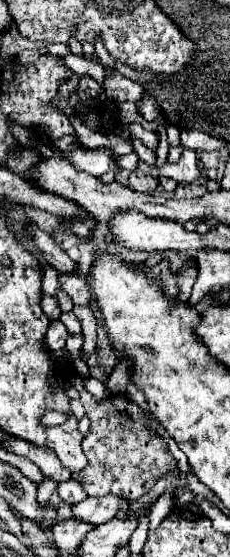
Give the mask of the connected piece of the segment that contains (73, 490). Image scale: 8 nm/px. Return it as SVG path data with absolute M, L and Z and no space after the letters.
M61 482L61 484L57 484L57 492L59 492L61 500L71 506L87 498L87 494L79 482Z

